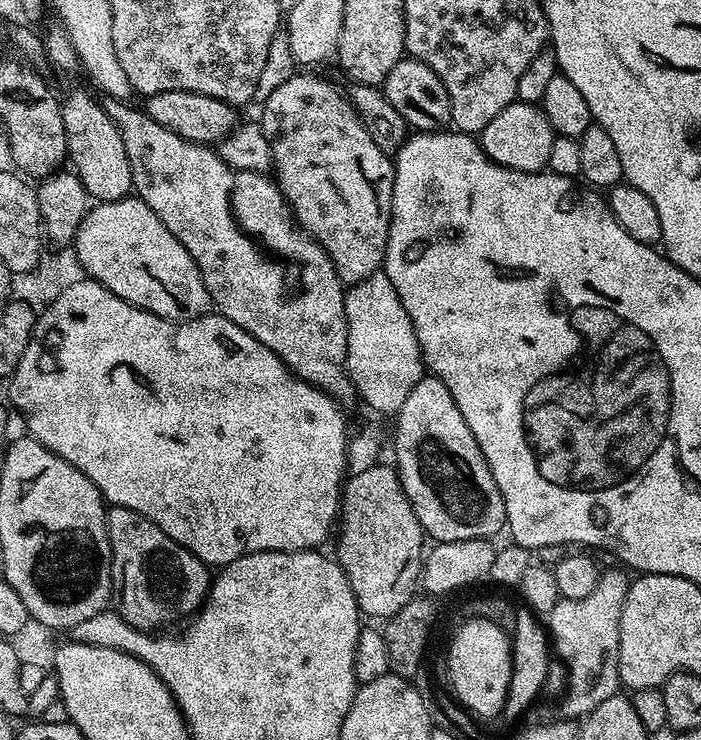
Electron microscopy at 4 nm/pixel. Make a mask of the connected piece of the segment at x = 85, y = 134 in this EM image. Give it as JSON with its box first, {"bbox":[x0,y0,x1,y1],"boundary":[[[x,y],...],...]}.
{"bbox":[62,92,133,202],"boundary":[[[72,92],[68,97],[63,97],[62,122],[66,130],[67,163],[88,191],[89,197],[103,202],[121,200],[129,195],[133,186],[126,146],[122,146],[122,134],[118,134],[115,122],[105,114],[103,107],[95,104],[84,92]]]}

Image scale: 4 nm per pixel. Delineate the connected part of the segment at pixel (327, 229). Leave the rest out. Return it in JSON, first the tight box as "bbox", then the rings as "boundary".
{"bbox":[258,74,394,285],"boundary":[[[295,74],[266,98],[262,110],[258,123],[270,142],[274,179],[288,199],[296,223],[326,250],[345,285],[357,284],[381,271],[392,217],[394,160],[374,146],[369,127],[357,114],[351,99],[320,76]]]}

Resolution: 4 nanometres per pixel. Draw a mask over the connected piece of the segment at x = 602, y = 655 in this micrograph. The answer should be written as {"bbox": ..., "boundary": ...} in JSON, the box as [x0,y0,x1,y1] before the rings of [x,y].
{"bbox":[546,571,630,722],"boundary":[[[601,571],[598,586],[594,586],[592,593],[586,598],[577,600],[562,600],[554,606],[554,610],[546,613],[546,628],[550,633],[550,644],[555,655],[560,655],[562,663],[568,667],[568,693],[560,704],[559,715],[565,720],[573,722],[589,716],[595,708],[602,706],[606,698],[617,695],[621,687],[618,674],[618,638],[620,637],[620,619],[622,618],[622,606],[626,602],[630,576],[627,571],[608,572]]]}

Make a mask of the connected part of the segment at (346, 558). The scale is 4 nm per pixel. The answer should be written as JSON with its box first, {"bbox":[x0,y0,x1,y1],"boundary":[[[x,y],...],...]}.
{"bbox":[334,462,426,618],"boundary":[[[381,462],[370,466],[370,470],[362,470],[362,474],[347,477],[340,497],[338,536],[339,532],[340,541],[336,544],[334,556],[354,590],[357,608],[365,617],[389,618],[397,614],[402,606],[406,606],[417,595],[426,555],[426,533],[414,514],[412,503],[406,498],[400,475],[391,463]]]}

